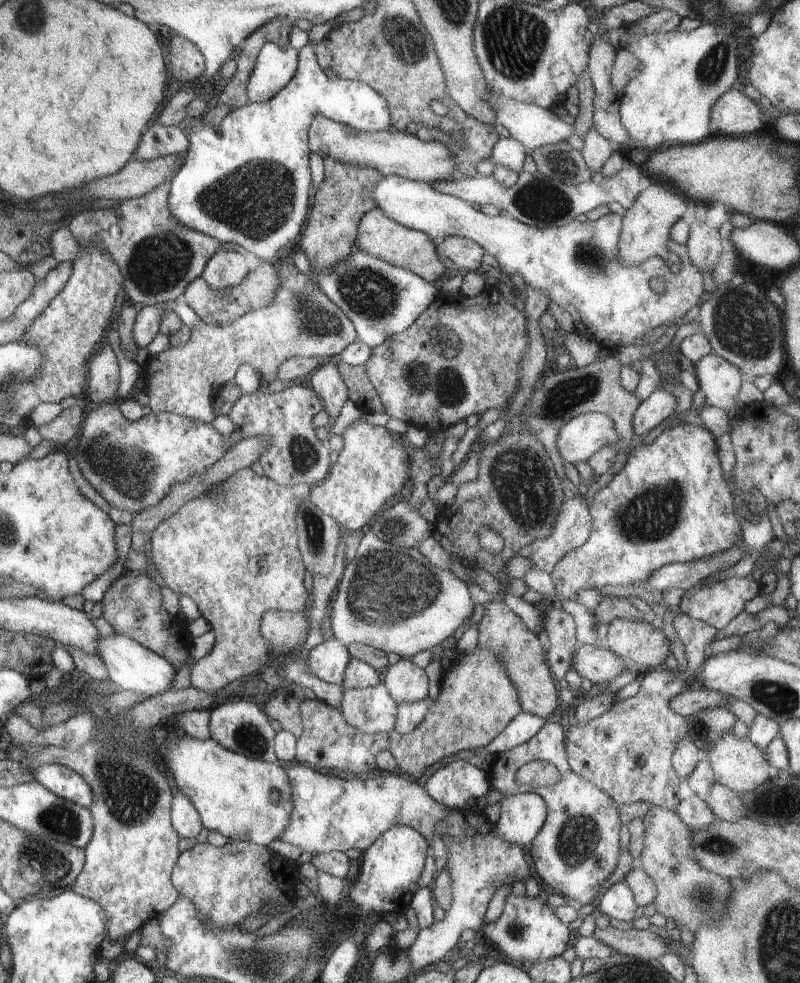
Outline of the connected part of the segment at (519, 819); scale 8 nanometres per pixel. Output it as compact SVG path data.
M530 792L504 797L499 803L501 813L495 822L498 836L528 849L545 823L546 802L539 794Z

